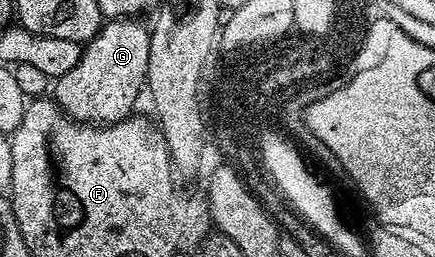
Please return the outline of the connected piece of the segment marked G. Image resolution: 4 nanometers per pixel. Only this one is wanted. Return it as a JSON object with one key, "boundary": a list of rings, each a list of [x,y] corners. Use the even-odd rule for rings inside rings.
{"boundary":[[[136,18],[114,19],[84,44],[79,65],[56,76],[51,95],[71,119],[86,125],[121,123],[134,114],[133,106],[143,95],[149,77],[150,28]]]}

